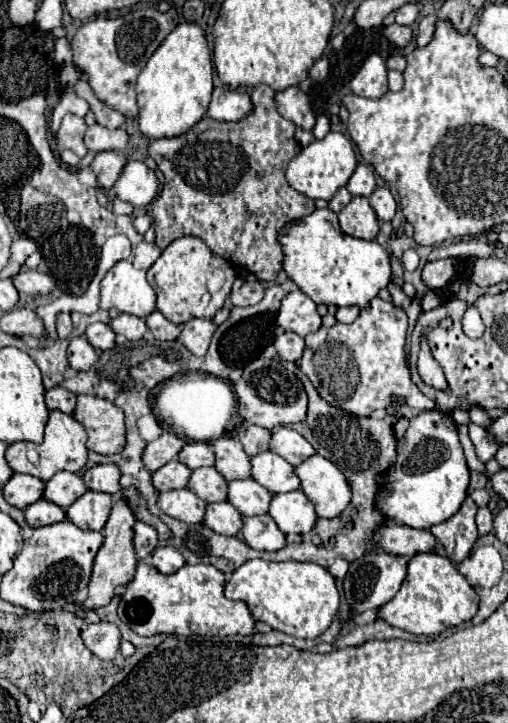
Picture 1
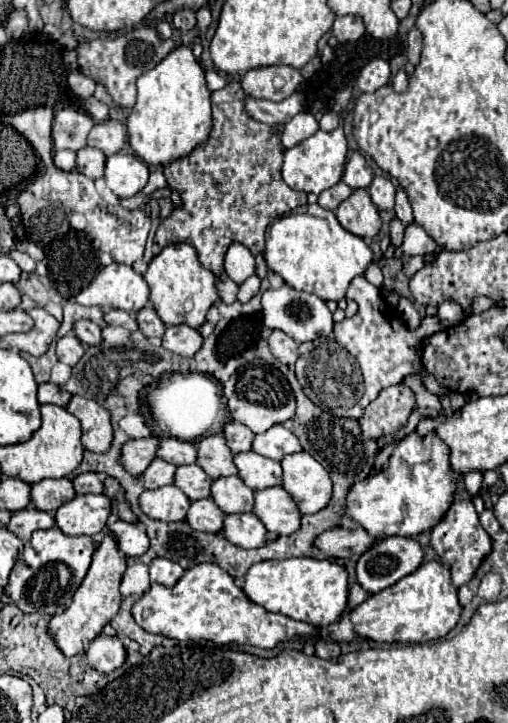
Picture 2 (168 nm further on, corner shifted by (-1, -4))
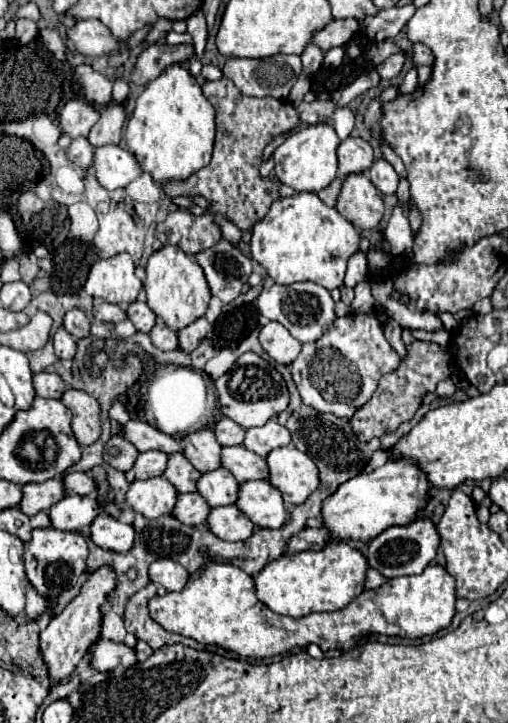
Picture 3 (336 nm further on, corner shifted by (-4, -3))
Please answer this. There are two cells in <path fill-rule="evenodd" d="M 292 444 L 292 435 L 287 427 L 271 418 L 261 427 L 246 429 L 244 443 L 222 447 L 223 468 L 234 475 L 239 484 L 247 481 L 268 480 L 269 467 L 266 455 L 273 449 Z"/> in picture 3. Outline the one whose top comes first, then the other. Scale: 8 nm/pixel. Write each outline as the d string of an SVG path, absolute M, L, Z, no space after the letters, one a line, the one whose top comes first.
M271 418L261 427L246 429L243 445L249 451L266 457L273 449L292 444L292 435L287 427L279 424L277 419Z
M241 444L222 447L221 462L223 468L234 475L239 484L247 481L268 480L270 477L266 457L249 451Z

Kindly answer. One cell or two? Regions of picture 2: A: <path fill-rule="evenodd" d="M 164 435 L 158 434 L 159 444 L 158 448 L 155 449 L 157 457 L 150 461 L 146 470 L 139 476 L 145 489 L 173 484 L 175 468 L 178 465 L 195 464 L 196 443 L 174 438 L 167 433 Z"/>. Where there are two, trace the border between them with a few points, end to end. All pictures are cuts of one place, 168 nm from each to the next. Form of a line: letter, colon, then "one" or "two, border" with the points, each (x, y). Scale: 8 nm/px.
A: two, border (157, 457), (161, 457), (177, 466)

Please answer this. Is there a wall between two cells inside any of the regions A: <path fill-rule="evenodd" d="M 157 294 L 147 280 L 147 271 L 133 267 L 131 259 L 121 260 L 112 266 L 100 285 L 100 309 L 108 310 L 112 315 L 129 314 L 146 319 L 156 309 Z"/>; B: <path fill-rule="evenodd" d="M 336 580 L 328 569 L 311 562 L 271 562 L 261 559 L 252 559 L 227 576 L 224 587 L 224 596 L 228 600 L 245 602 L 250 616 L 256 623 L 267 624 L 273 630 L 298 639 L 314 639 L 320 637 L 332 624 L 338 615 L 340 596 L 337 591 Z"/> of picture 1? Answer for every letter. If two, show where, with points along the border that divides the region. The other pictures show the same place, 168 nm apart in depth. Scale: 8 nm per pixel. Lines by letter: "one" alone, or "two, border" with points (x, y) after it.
A: one
B: one

